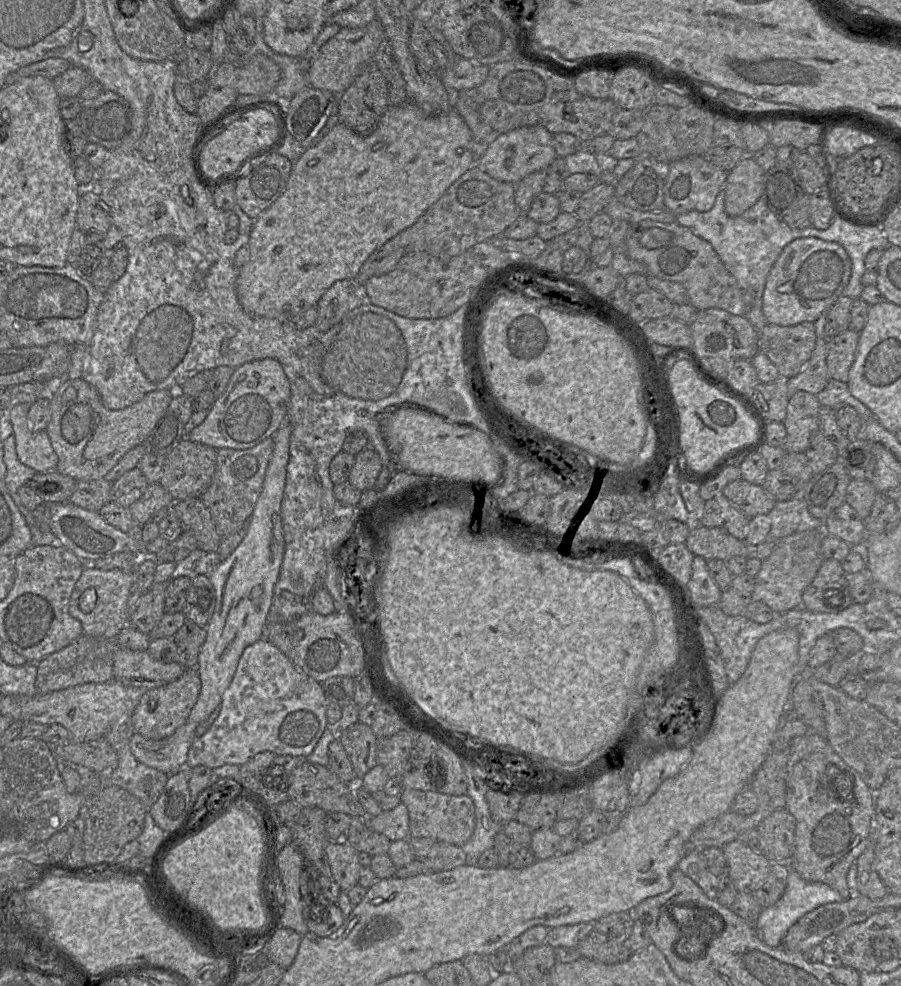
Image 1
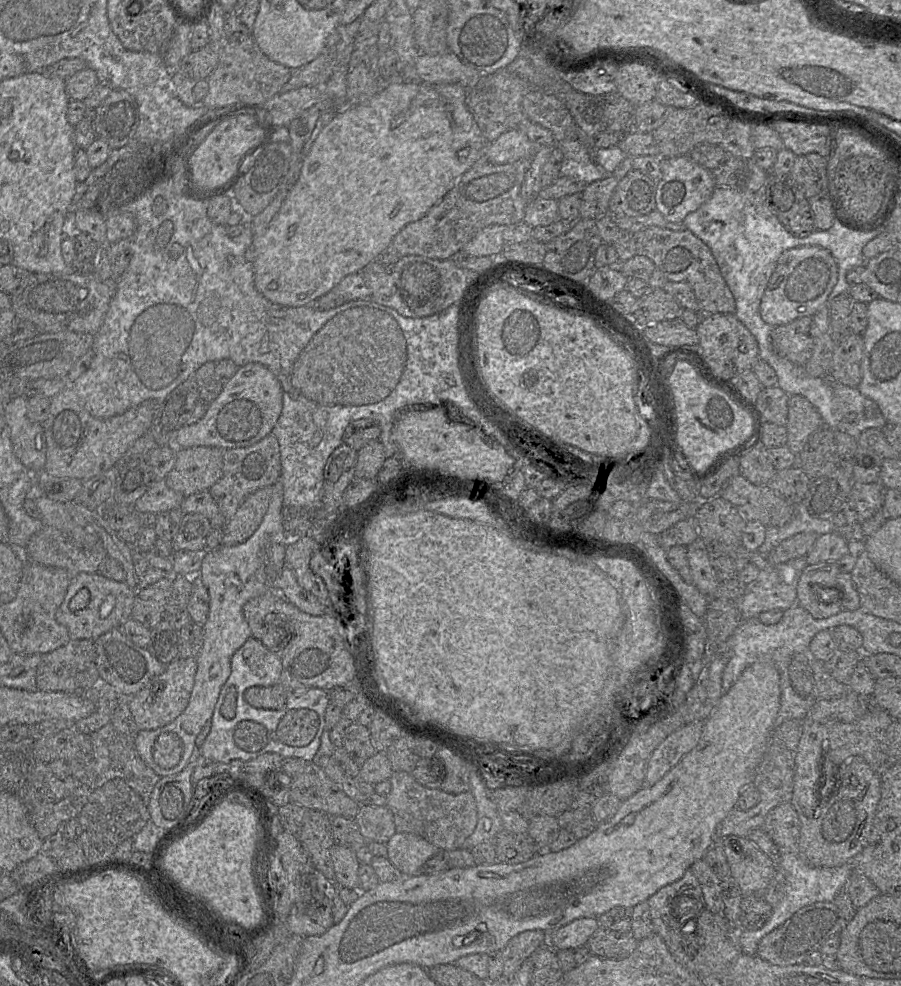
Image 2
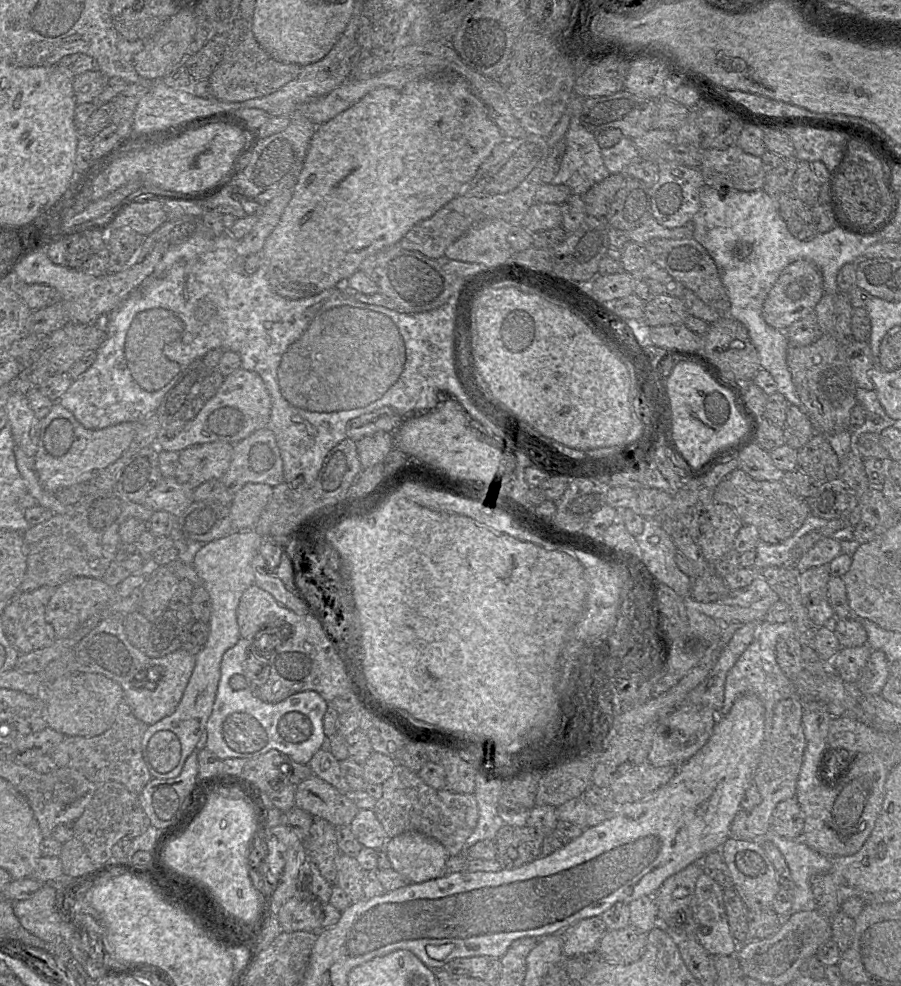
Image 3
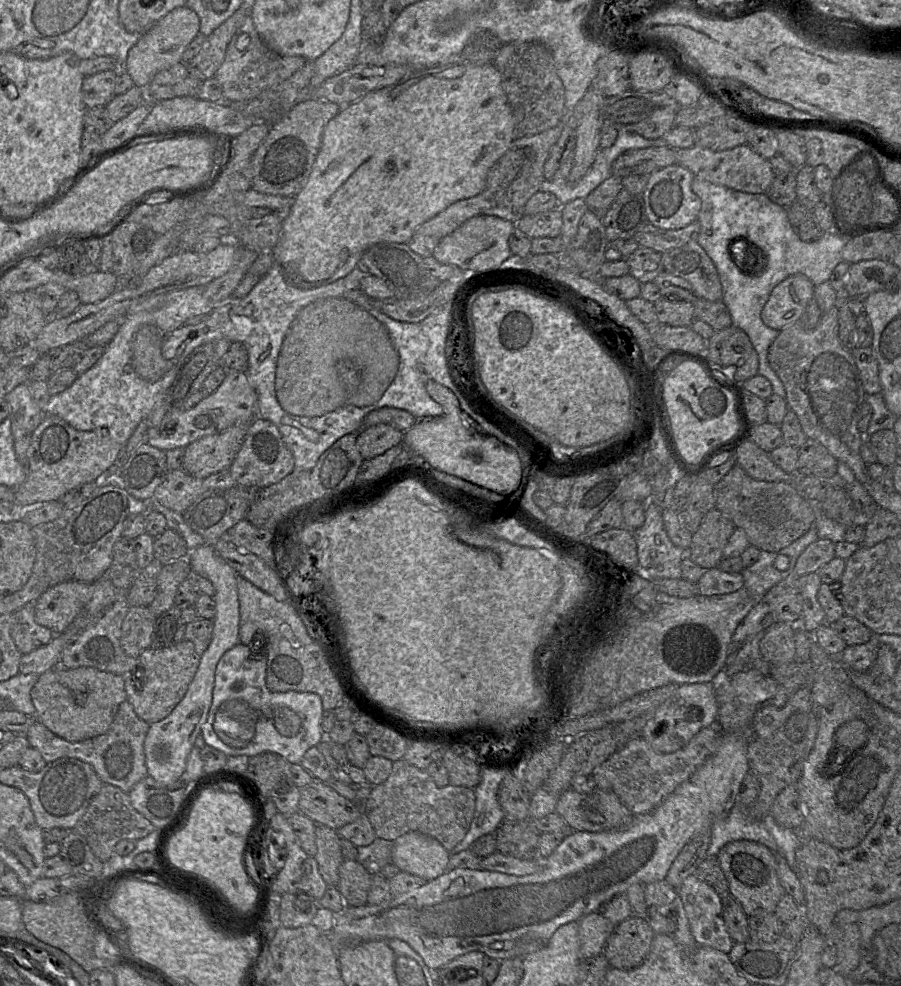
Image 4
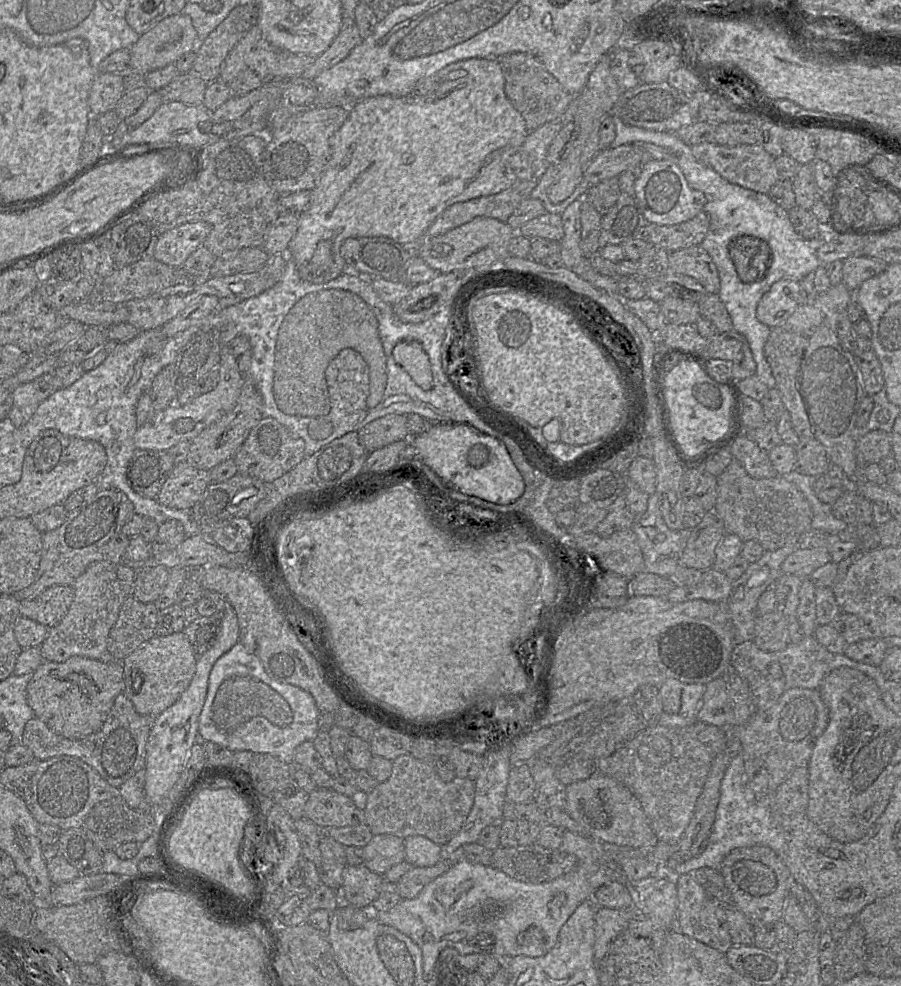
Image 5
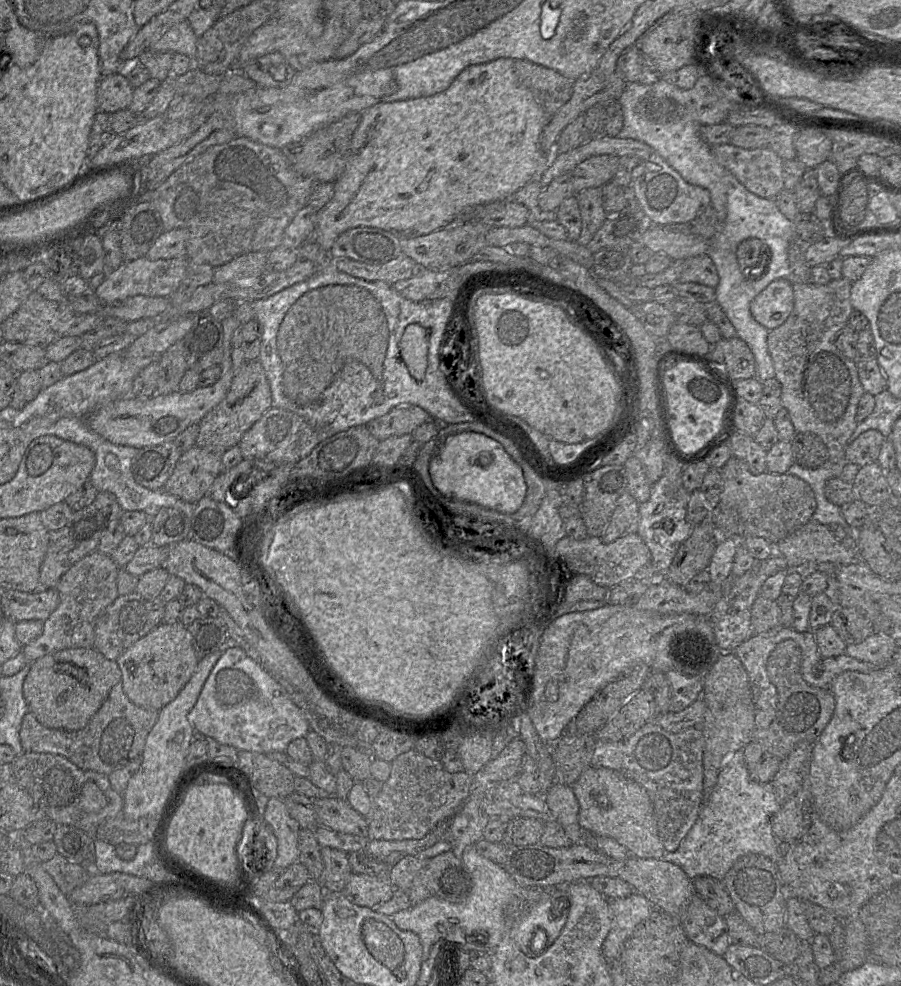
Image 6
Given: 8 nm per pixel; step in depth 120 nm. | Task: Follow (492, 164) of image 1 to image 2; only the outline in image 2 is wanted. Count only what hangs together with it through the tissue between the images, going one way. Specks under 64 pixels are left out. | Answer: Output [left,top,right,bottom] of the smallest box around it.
[485,130,536,164]

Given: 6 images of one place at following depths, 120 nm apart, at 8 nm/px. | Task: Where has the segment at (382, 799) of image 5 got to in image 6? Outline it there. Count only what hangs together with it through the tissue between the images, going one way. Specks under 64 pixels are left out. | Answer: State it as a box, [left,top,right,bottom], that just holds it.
[365,748,473,840]

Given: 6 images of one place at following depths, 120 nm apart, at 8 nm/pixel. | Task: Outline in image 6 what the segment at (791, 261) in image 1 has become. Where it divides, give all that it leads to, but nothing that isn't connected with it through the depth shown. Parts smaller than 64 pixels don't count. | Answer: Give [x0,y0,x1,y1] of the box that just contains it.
[751,278,794,330]

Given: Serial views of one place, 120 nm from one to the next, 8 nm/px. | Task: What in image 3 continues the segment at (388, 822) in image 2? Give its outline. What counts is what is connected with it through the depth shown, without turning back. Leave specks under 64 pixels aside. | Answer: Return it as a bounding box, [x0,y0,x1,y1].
[350,809,389,850]

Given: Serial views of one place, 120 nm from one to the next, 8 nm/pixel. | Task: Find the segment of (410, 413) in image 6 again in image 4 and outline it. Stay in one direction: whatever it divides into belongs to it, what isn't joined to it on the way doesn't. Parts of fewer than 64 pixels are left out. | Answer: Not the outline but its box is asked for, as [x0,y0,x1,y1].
[357,424,404,460]

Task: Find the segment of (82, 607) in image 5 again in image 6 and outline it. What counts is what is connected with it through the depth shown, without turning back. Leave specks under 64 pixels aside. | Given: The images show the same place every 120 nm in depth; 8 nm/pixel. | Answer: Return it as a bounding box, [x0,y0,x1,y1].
[22,550,119,662]

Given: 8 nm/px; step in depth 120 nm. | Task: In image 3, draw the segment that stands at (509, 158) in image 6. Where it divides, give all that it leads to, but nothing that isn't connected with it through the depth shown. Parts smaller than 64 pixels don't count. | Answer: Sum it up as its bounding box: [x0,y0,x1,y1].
[262,71,503,300]

